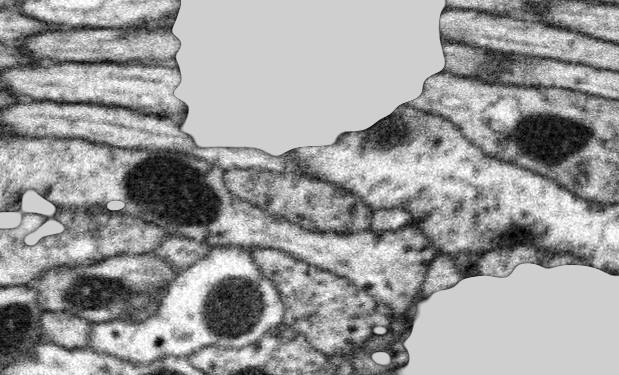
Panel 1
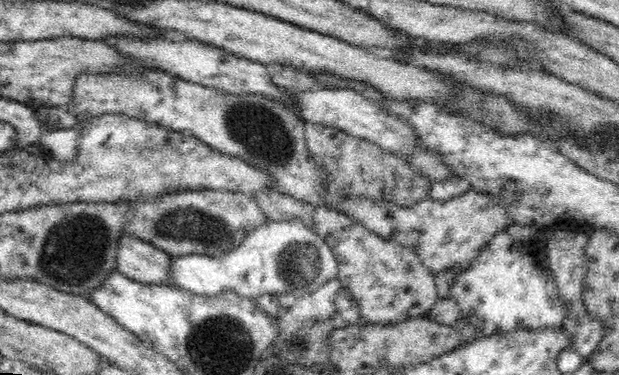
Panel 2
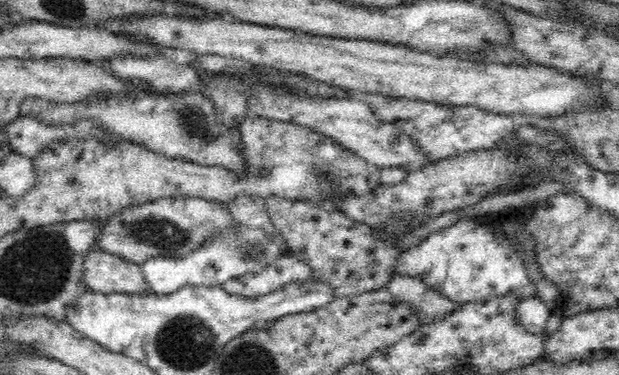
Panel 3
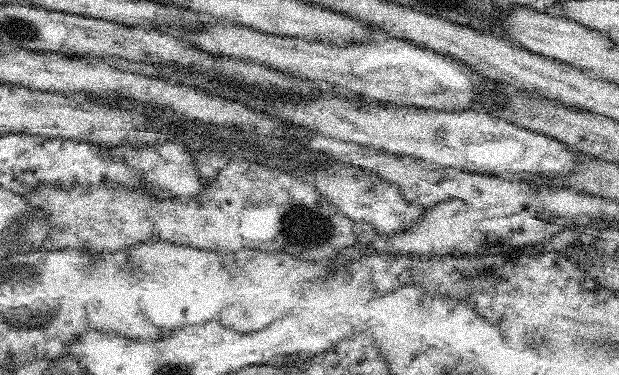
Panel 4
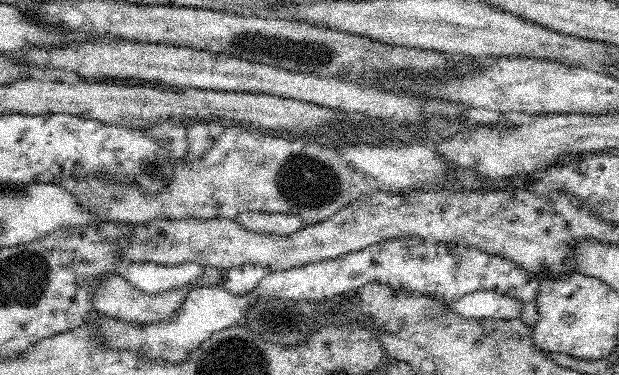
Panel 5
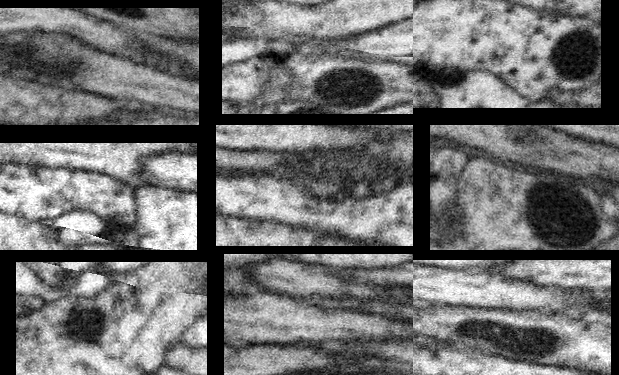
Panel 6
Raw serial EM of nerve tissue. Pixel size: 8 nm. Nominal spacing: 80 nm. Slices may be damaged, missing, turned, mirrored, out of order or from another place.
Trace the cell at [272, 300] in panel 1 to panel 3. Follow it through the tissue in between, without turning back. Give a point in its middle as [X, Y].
[233, 252]

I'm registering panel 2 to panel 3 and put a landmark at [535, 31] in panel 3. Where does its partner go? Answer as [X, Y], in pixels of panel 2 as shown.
[591, 69]

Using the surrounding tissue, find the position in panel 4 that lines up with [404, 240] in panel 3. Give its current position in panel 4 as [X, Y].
[375, 295]

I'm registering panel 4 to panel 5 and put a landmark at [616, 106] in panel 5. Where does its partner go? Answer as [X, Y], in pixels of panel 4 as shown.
[587, 177]

